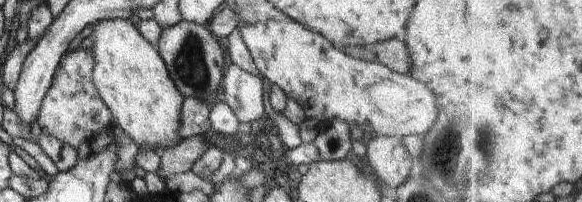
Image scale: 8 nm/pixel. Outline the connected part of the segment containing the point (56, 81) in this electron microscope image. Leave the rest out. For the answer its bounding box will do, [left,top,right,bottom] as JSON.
[36,46,113,151]

